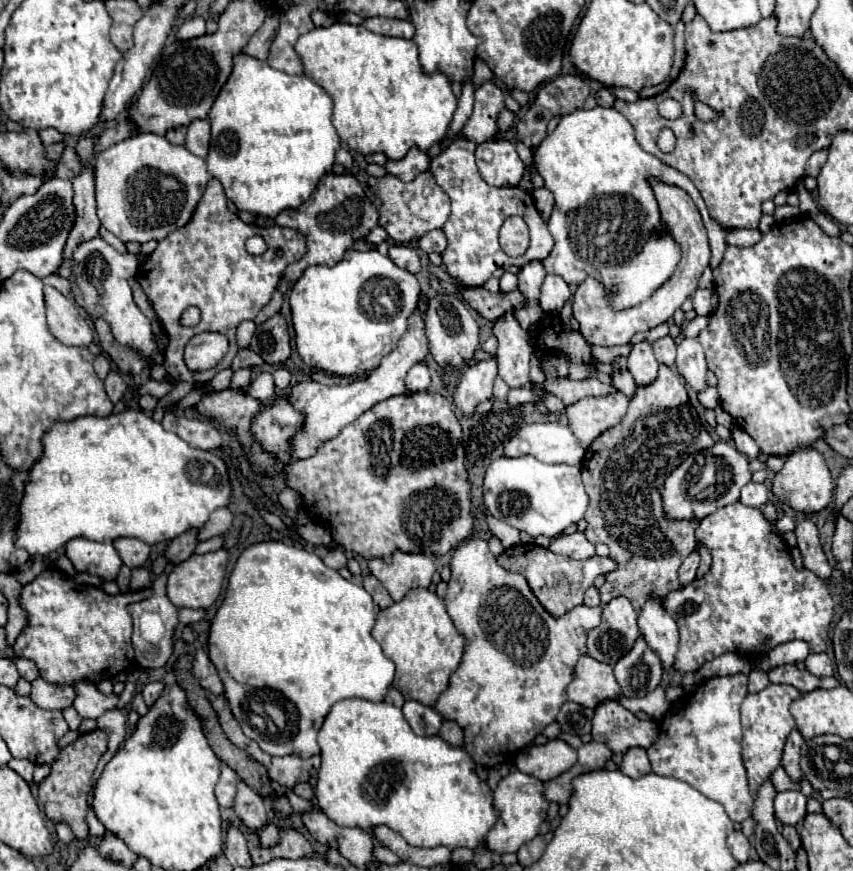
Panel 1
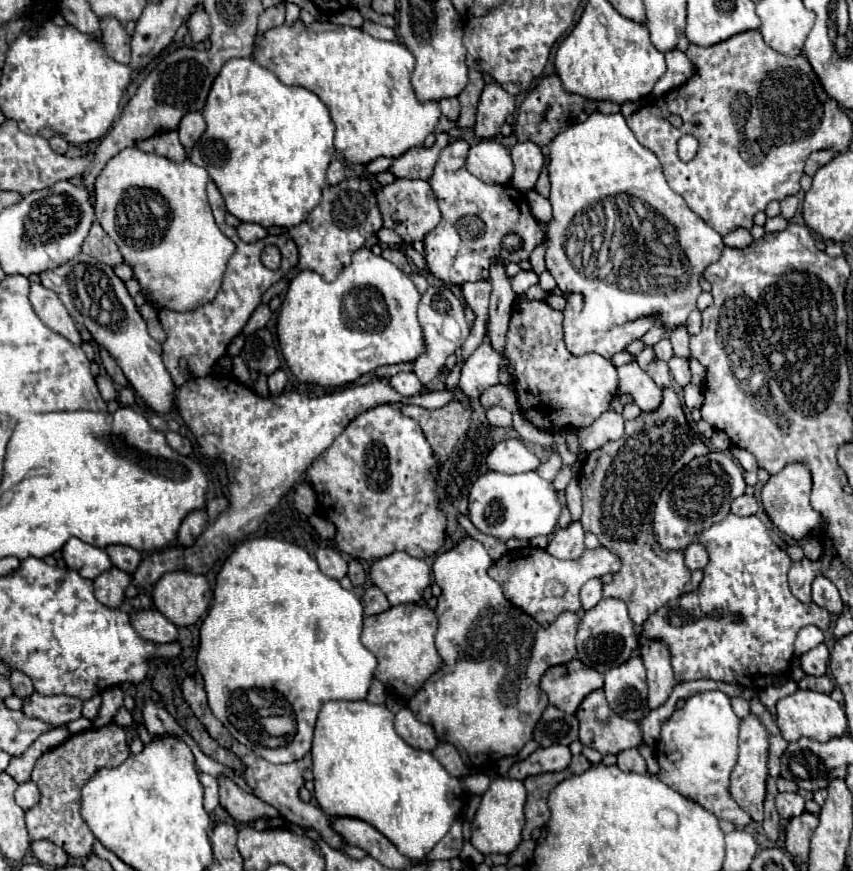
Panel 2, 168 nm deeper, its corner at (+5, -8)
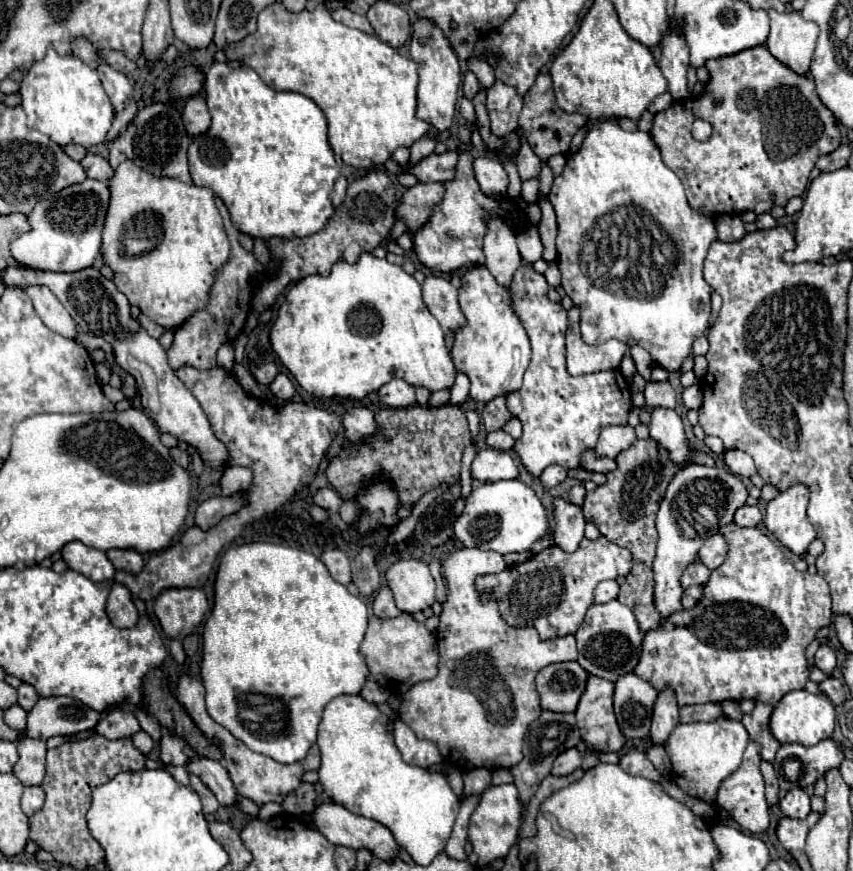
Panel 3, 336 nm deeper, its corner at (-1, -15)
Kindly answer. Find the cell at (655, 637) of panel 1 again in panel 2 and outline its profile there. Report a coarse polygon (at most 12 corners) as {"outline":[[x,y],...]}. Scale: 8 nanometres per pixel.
{"outline":[[640,638],[648,670],[648,706],[658,708],[674,688],[668,646]]}

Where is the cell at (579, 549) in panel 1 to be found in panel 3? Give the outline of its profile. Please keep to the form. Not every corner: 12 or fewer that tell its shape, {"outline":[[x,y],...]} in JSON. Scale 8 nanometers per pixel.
{"outline":[[554,499],[554,543],[576,551],[584,539],[582,507]]}

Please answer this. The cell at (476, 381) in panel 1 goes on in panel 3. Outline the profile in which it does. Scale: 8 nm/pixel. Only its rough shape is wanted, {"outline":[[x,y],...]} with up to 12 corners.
{"outline":[[462,275],[452,361],[470,397],[518,391],[532,347],[510,291]]}

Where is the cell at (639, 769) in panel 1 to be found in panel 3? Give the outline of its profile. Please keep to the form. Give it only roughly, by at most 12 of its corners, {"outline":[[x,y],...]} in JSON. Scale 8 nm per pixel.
{"outline":[[638,749],[620,757],[630,775],[658,781],[660,773]]}

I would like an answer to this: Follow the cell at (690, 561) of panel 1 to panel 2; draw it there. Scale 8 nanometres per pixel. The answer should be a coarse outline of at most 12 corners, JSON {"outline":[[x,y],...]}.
{"outline":[[700,544],[684,550],[686,568],[690,572],[708,564],[708,554]]}

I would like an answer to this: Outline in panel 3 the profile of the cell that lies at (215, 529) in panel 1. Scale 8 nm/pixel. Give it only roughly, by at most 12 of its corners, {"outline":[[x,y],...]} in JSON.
{"outline":[[228,467],[222,475],[222,495],[246,491],[252,469]]}

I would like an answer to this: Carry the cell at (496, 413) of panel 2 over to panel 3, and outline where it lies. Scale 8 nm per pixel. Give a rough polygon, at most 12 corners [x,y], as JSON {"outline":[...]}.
{"outline":[[502,429],[488,433],[488,447],[510,451],[514,439]]}

